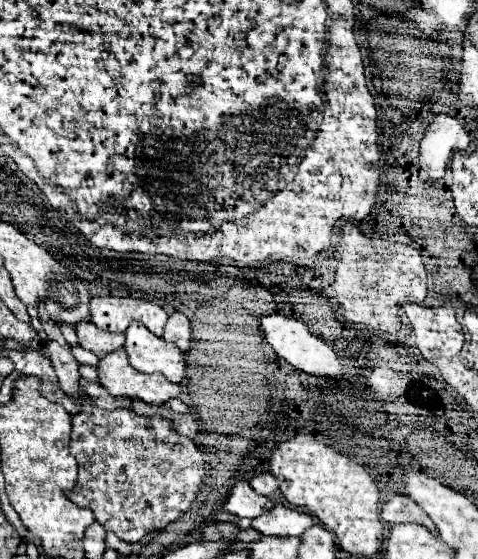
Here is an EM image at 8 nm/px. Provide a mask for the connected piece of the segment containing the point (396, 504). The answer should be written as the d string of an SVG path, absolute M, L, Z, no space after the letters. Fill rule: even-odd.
M394 496L382 506L382 520L388 524L404 524L404 522L420 522L424 524L434 536L438 536L438 530L434 522L428 518L428 514L408 496Z

